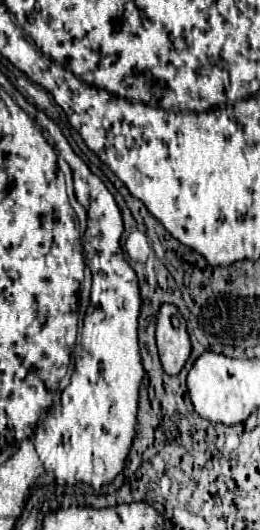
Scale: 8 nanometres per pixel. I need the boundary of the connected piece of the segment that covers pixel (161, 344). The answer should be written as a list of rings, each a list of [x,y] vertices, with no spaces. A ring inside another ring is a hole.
[[[163,304],[157,312],[157,350],[161,356],[163,370],[171,376],[179,374],[179,370],[185,366],[185,362],[191,354],[185,320],[183,320],[181,312],[177,308],[173,308],[171,304]],[[173,314],[179,314],[177,328],[171,320]]]

